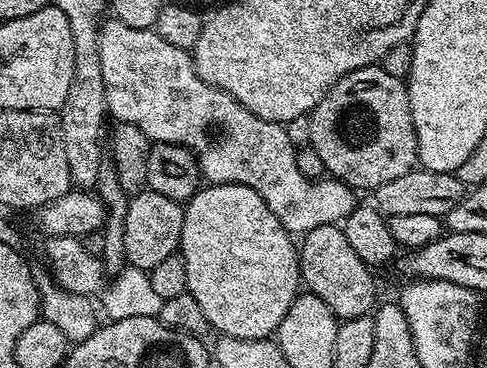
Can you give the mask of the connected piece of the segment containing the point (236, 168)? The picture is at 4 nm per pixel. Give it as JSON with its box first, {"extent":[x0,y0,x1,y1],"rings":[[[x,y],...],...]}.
{"extent":[100,20,340,236],"rings":[[[109,20],[109,22],[105,21],[100,28],[100,59],[102,60],[102,84],[106,84],[108,112],[116,122],[134,124],[138,128],[142,128],[142,132],[146,132],[149,142],[153,144],[158,142],[178,142],[183,144],[186,149],[192,151],[192,155],[196,157],[196,163],[200,166],[201,175],[209,183],[215,184],[221,182],[222,184],[238,184],[246,188],[254,188],[254,192],[258,192],[258,196],[262,196],[262,200],[266,200],[270,212],[274,212],[274,216],[278,216],[280,224],[293,236],[303,236],[309,230],[313,230],[319,226],[330,226],[337,221],[336,209],[339,208],[340,202],[336,199],[335,192],[327,186],[327,181],[313,180],[302,176],[302,172],[298,172],[298,164],[296,163],[297,147],[290,140],[290,136],[286,136],[284,126],[279,122],[262,120],[258,116],[254,116],[254,112],[250,112],[242,104],[238,104],[234,100],[234,96],[230,96],[224,90],[215,90],[213,86],[203,82],[196,75],[196,66],[192,62],[192,56],[189,51],[182,48],[174,48],[174,44],[169,44],[167,40],[162,40],[162,36],[158,36],[155,29],[143,30],[142,28],[130,28],[130,24],[122,24],[115,20]]]}

